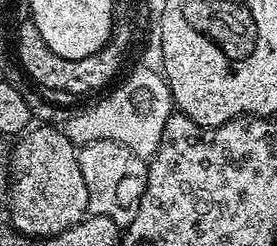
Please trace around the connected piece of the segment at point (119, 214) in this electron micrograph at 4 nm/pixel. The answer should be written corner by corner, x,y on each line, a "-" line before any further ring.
107,139
81,144
77,148
77,152
80,177
84,177
84,185
88,191
89,214
108,217
119,229
125,229
132,221
132,217
138,212
140,197
146,192
147,160
143,156
137,155
130,147
125,147
122,143
108,141

